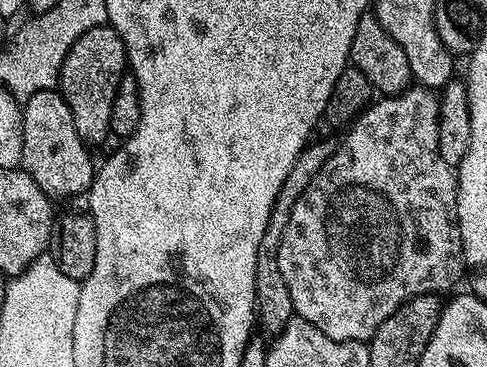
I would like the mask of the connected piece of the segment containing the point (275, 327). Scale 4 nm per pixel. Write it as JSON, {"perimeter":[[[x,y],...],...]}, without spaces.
{"perimeter":[[[316,141],[304,146],[304,150],[298,155],[294,167],[290,167],[290,175],[282,183],[282,189],[278,191],[278,197],[274,199],[274,205],[270,211],[270,221],[266,223],[266,229],[262,231],[262,240],[258,243],[258,263],[254,271],[254,291],[256,292],[255,320],[268,335],[280,333],[293,320],[294,310],[290,291],[286,288],[286,279],[282,279],[282,271],[278,271],[278,247],[282,247],[282,235],[286,231],[286,223],[290,223],[290,211],[294,211],[294,203],[302,199],[306,187],[318,175],[318,171],[334,155],[337,142]]]}

